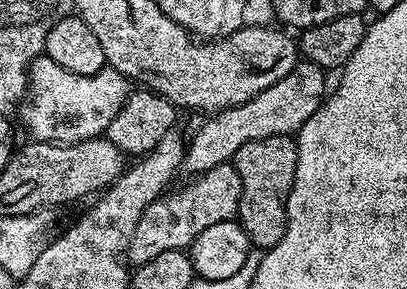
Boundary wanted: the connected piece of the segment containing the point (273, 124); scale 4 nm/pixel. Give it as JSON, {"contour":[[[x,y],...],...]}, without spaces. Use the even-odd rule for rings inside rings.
{"contour":[[[305,60],[299,61],[284,80],[276,80],[272,88],[264,88],[252,100],[239,106],[229,106],[209,115],[210,118],[186,143],[184,170],[187,175],[197,176],[216,168],[221,162],[230,162],[246,142],[281,134],[297,135],[300,127],[321,108],[328,93],[327,71]]]}

